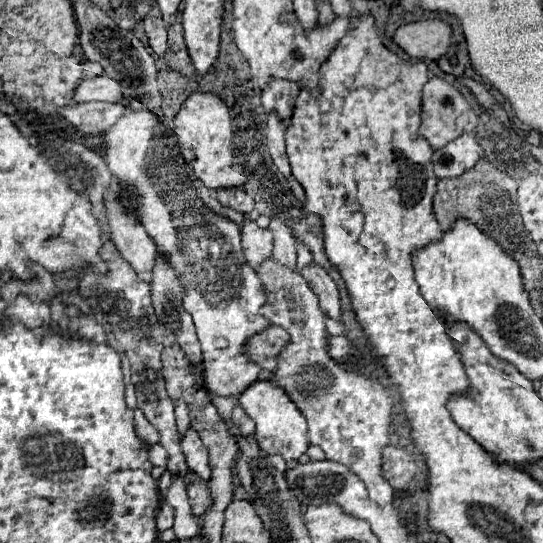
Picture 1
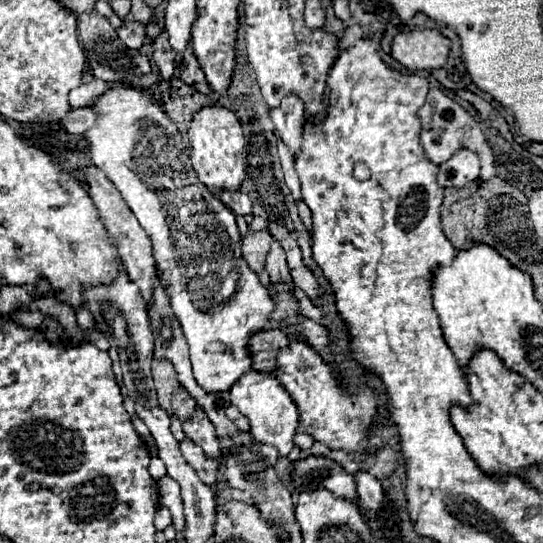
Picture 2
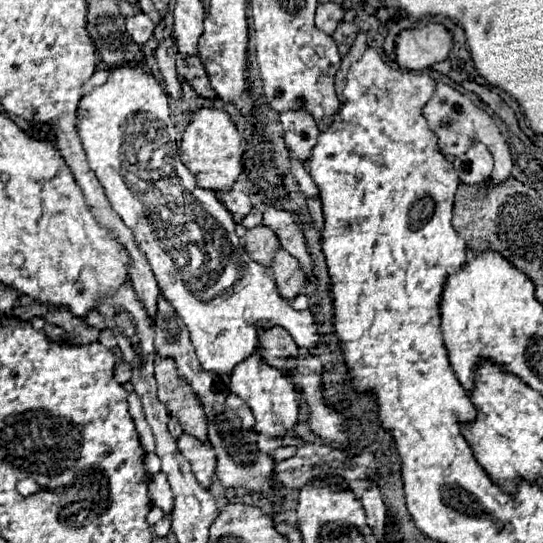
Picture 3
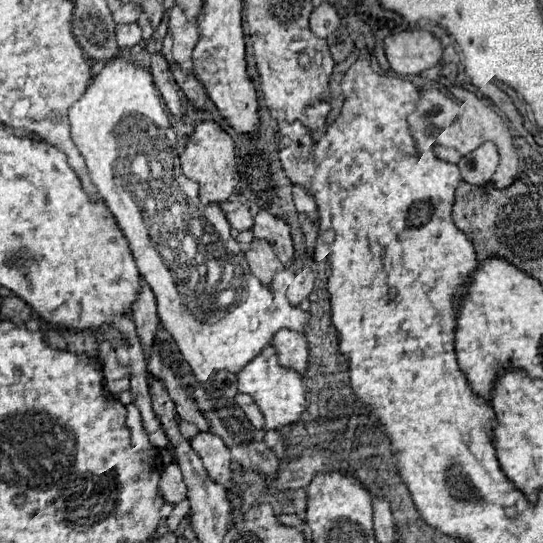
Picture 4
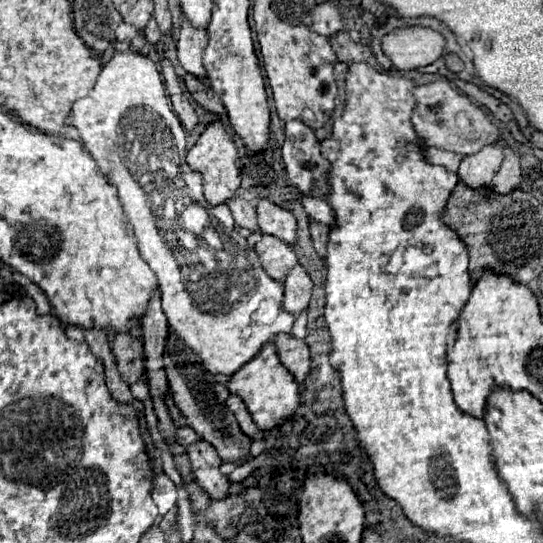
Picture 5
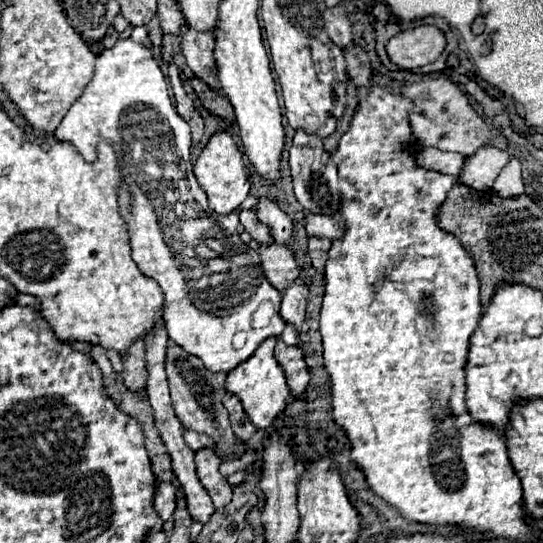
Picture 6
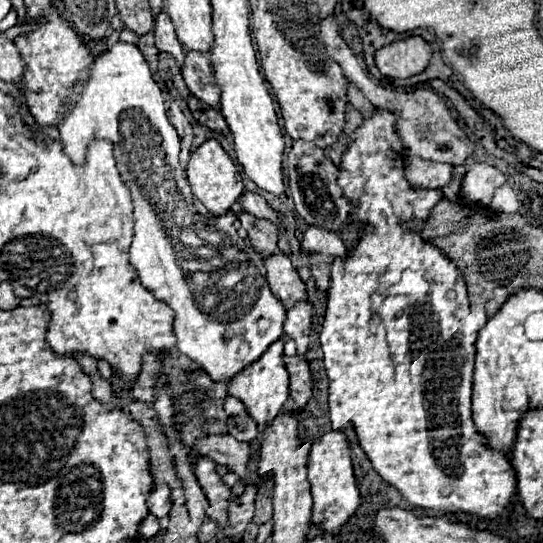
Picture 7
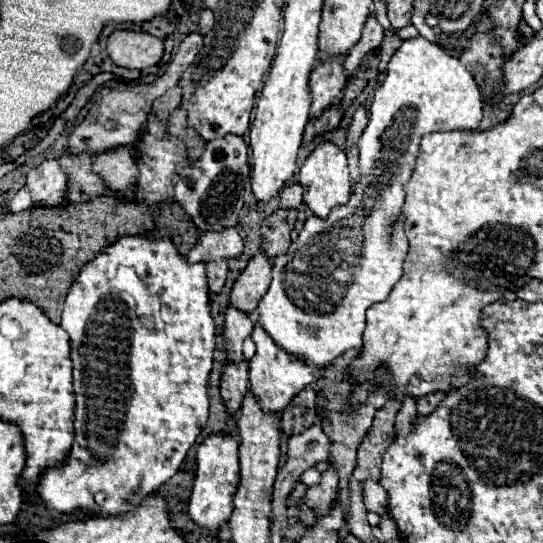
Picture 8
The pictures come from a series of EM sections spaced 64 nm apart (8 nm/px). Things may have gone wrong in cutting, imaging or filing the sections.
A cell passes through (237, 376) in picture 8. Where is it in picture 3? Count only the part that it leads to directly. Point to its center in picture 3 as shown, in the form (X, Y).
(277, 346)

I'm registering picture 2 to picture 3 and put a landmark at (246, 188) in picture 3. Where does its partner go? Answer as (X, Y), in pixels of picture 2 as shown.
(252, 194)

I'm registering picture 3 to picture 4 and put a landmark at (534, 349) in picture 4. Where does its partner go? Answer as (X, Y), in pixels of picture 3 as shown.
(525, 359)

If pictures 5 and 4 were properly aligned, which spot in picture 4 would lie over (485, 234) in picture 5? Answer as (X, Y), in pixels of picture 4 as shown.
(491, 234)

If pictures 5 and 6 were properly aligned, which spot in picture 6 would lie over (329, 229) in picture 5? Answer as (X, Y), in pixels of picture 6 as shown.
(327, 233)

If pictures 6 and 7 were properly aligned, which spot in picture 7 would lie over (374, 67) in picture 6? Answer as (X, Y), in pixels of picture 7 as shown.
(366, 77)

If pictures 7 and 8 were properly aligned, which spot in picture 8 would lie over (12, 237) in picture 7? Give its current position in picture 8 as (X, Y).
(524, 228)

